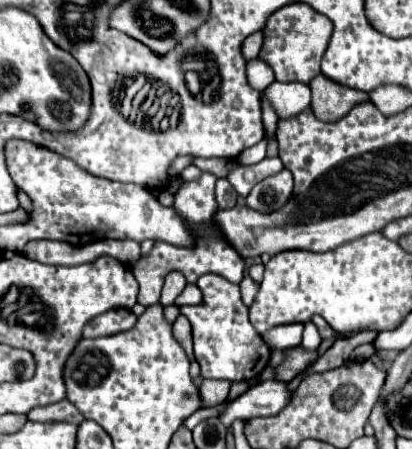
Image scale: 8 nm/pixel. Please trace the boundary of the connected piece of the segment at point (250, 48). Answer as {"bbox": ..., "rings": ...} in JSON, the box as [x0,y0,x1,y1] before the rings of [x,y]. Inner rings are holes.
{"bbox":[242,31,263,61],"rings":[[[257,31],[254,35],[246,37],[244,45],[242,45],[242,53],[244,53],[244,59],[246,59],[246,61],[258,57],[258,53],[260,53],[260,49],[262,49],[263,39],[262,31]]]}

